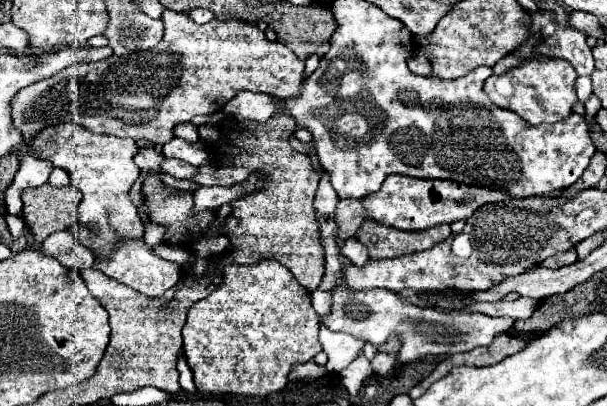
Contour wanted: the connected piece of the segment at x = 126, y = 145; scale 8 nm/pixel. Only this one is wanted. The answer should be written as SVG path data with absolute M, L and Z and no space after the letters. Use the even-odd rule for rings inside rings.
M68 121L32 135L28 149L34 157L52 161L54 167L68 171L72 183L76 181L76 187L82 191L84 199L80 205L80 221L74 225L74 231L84 247L92 249L96 255L108 255L122 239L142 239L144 225L130 199L130 189L140 175L136 163L132 161L138 149L136 141L96 135L82 125Z

